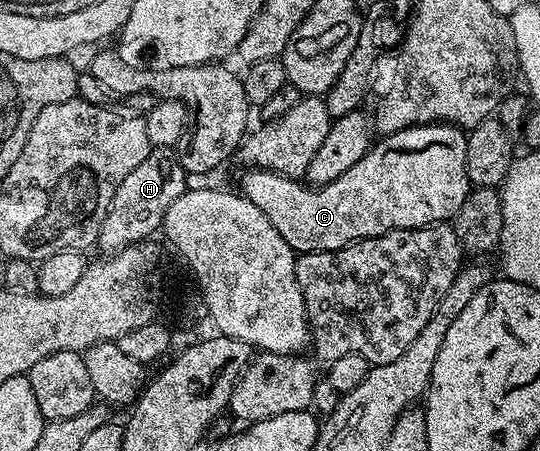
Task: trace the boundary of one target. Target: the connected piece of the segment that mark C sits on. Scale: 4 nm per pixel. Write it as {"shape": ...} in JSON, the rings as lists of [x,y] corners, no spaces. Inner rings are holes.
{"shape":[[[429,123],[427,127],[409,127],[403,131],[397,131],[391,135],[381,136],[371,146],[370,152],[364,157],[360,157],[360,161],[356,161],[356,165],[352,165],[352,169],[348,169],[348,173],[344,173],[340,177],[336,177],[336,181],[326,183],[322,187],[313,187],[305,182],[299,181],[297,178],[289,175],[278,175],[274,171],[259,171],[257,169],[246,169],[241,173],[242,187],[241,194],[246,196],[248,201],[252,201],[252,205],[256,205],[256,209],[260,209],[260,213],[264,213],[264,217],[268,217],[268,221],[272,221],[272,225],[276,225],[276,229],[280,233],[280,237],[284,237],[284,241],[288,241],[288,245],[295,253],[305,253],[307,251],[335,251],[346,246],[347,243],[356,243],[360,239],[375,239],[378,235],[383,235],[389,231],[409,231],[411,229],[430,229],[435,223],[445,224],[447,221],[453,220],[458,214],[460,205],[464,205],[464,201],[470,195],[472,184],[468,173],[466,172],[466,136],[467,132],[460,127],[453,127],[450,123]]]}

